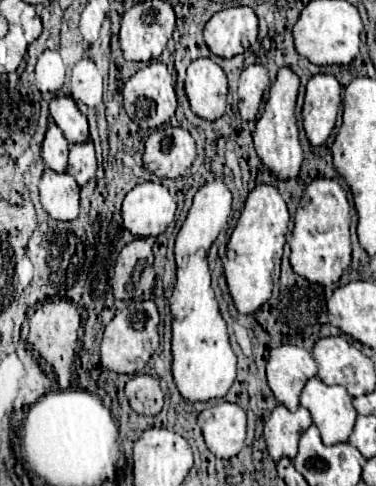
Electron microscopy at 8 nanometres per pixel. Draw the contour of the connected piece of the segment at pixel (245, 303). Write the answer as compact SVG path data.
M257 185L245 201L239 223L233 229L223 257L223 273L229 295L233 297L233 305L239 313L255 313L271 297L273 285L279 281L279 263L285 247L287 223L289 211L279 191L273 185Z

